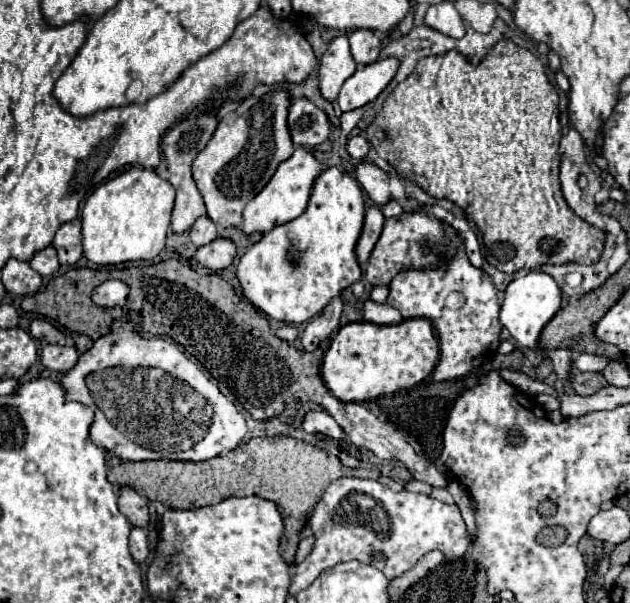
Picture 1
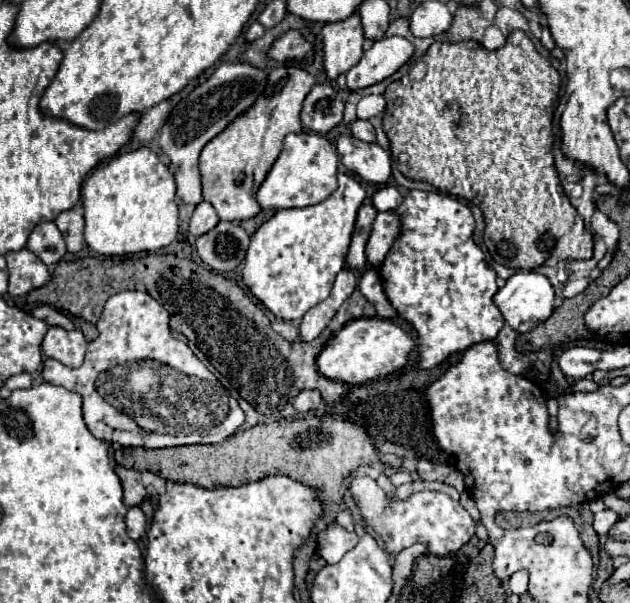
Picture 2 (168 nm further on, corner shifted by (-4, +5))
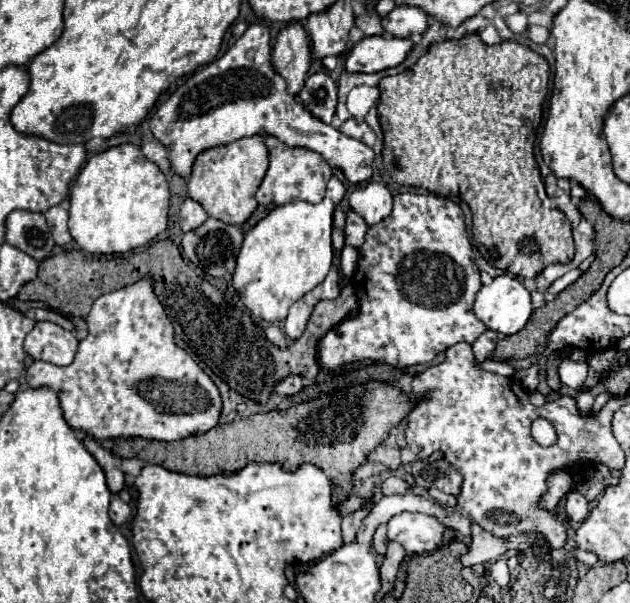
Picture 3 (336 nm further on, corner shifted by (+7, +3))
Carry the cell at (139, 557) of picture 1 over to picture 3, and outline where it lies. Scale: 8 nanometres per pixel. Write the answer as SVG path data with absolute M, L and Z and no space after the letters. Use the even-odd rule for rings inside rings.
M115 496L113 500L111 500L111 508L109 508L109 516L111 516L111 520L113 520L113 524L117 524L117 526L123 526L123 524L127 524L129 520L131 520L131 508L119 498L119 496Z

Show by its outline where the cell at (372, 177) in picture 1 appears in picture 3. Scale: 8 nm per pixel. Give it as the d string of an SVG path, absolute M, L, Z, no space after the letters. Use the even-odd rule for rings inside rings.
M255 22L221 58L199 68L155 110L149 126L153 136L167 148L173 172L181 178L189 178L197 152L213 148L213 144L229 144L265 130L289 146L315 150L331 168L341 170L353 184L369 180L375 152L361 140L353 140L331 124L313 118L295 96L285 92L285 80L273 72L269 56L269 28Z

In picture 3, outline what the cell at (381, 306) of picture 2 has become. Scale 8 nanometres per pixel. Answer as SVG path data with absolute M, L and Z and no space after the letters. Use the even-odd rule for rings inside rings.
M345 246L343 252L341 252L341 272L347 280L353 278L355 270L357 270L357 260L359 260L359 252L355 248Z

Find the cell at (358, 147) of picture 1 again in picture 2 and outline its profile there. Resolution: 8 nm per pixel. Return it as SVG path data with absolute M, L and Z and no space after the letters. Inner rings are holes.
M356 120L356 122L352 122L352 128L350 130L362 142L376 142L374 126L368 120Z

